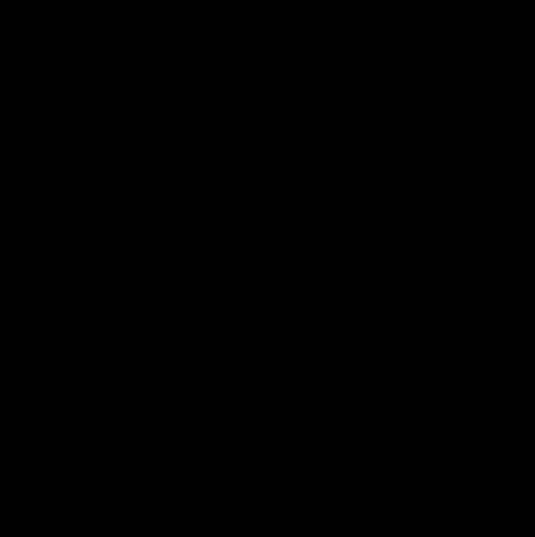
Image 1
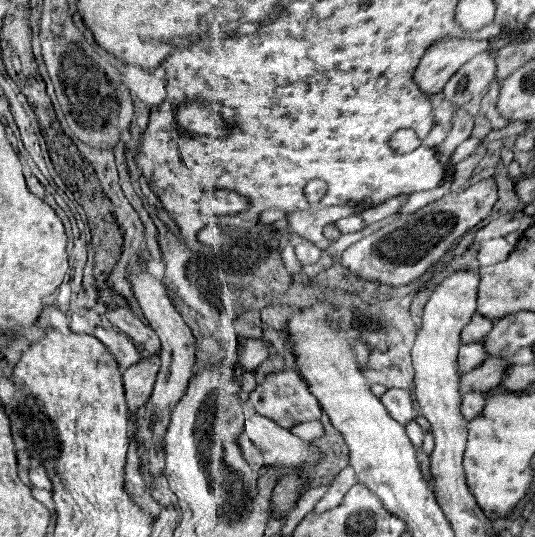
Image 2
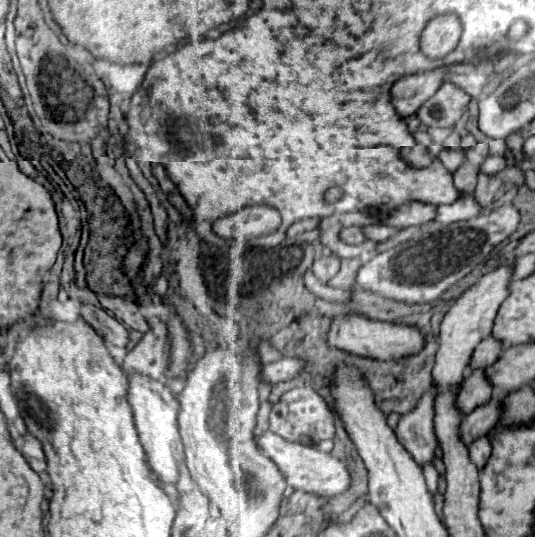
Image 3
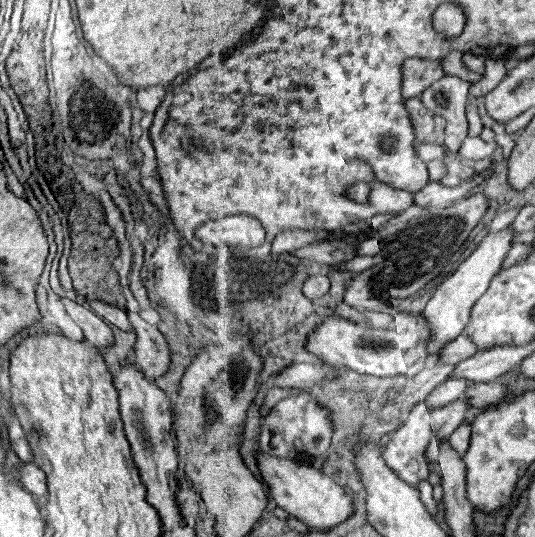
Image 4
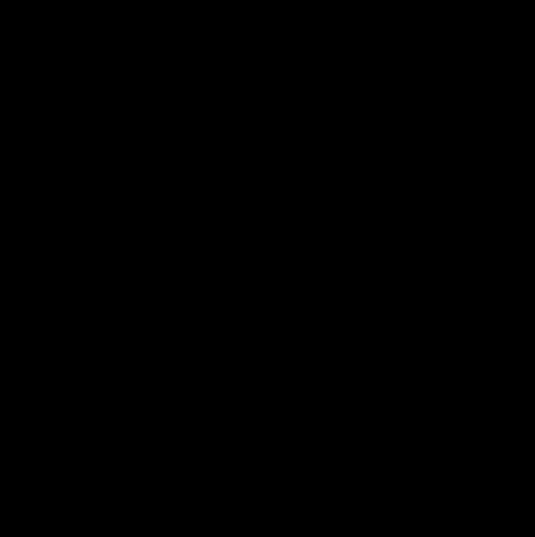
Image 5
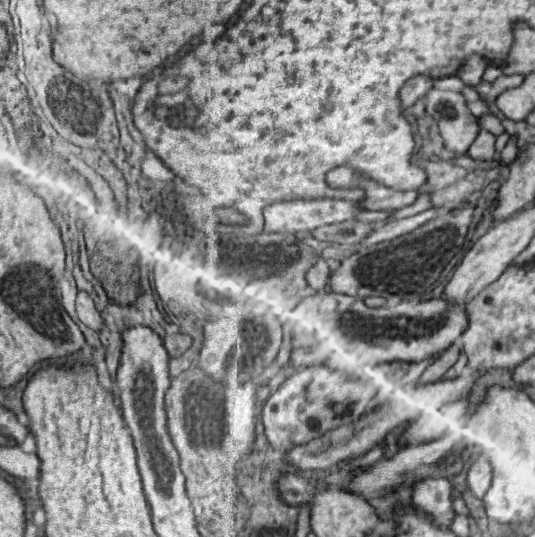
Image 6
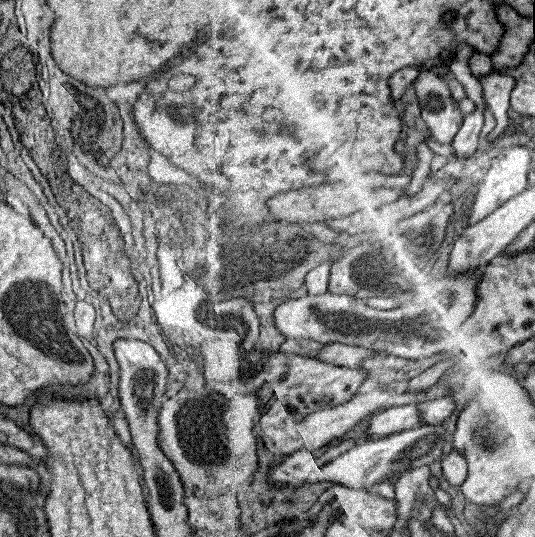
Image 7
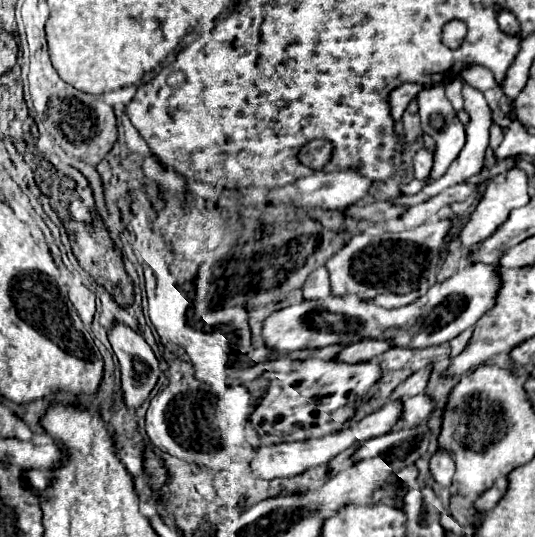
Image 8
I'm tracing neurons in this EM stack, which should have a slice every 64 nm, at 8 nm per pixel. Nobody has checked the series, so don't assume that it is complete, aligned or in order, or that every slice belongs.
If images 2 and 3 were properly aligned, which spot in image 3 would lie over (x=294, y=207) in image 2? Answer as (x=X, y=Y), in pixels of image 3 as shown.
(x=315, y=216)

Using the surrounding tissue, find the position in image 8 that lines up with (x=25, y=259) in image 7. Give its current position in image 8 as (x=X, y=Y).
(x=20, y=245)

